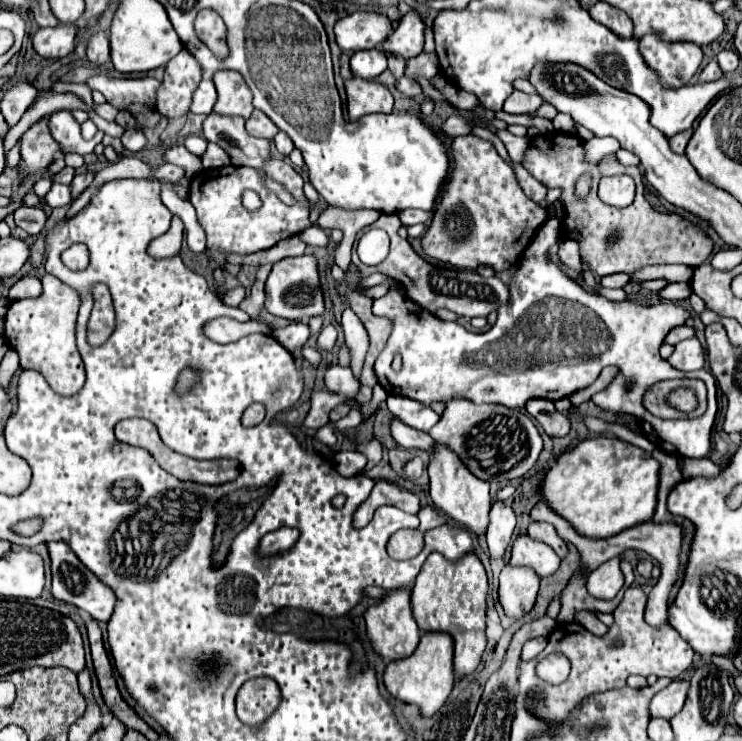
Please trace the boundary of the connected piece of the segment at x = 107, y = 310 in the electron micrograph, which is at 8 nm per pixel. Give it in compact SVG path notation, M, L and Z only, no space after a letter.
M102 283L92 287L94 305L88 321L88 343L102 345L115 329L115 312L109 289Z

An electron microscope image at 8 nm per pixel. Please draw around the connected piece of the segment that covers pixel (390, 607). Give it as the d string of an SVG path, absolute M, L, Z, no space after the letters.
M400 587L400 589L392 589L386 591L386 595L380 599L378 605L368 607L368 611L364 613L366 619L366 627L368 627L368 637L374 645L374 651L380 653L384 659L402 659L414 653L414 649L418 647L420 641L420 627L414 619L412 613L412 603L410 603L410 587Z

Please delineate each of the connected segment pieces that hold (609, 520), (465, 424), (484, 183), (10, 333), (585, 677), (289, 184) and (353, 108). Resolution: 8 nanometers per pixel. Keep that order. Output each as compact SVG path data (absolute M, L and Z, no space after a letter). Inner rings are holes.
M592 437L564 453L548 471L542 499L586 537L606 539L650 521L656 511L660 463L640 447L616 437ZM576 449L576 451L574 451Z
M468 399L448 401L430 437L436 443L448 445L476 477L490 483L504 483L526 475L542 451L542 437L526 413L498 403L474 403Z
M476 135L456 137L452 143L452 161L454 161L452 173L444 185L432 223L422 237L424 253L432 259L466 269L476 269L478 265L490 265L496 271L502 271L512 267L528 247L536 229L548 219L548 211L546 209L542 211L538 203L526 197L526 193L522 191L516 179L514 169L502 161L502 157L496 153L490 141L480 139Z
M44 275L42 285L44 291L40 297L20 299L10 305L6 313L4 337L8 345L18 351L20 365L24 369L40 371L56 393L74 395L84 385L84 363L76 347L76 315L80 295L52 275Z
M638 587L626 589L624 599L614 613L614 623L604 637L592 635L580 623L560 623L552 631L548 639L548 647L536 659L530 659L520 665L518 699L524 703L524 707L530 713L536 713L536 717L542 717L552 723L560 723L568 715L568 711L574 709L574 705L580 703L584 697L592 693L624 687L628 675L642 675L642 677L656 675L656 677L670 677L670 679L680 677L692 665L694 651L670 625L664 625L662 629L654 631L644 623L646 601L648 597L642 589ZM616 639L620 639L622 643L614 645ZM550 653L562 653L572 663L570 677L562 685L546 685L534 673L536 663Z
M272 159L266 165L266 171L272 179L276 179L278 183L282 183L296 199L298 203L288 207L284 205L272 191L268 191L264 187L264 183L260 181L258 173L250 167L220 167L220 169L208 169L198 173L192 179L192 205L196 209L198 215L198 223L200 227L206 231L206 253L220 265L226 263L228 253L238 253L238 255L250 255L256 253L260 249L270 249L272 245L276 245L282 239L288 239L296 233L300 233L302 229L310 227L308 221L308 199L302 193L302 177L294 171L292 165ZM244 189L254 189L260 199L262 199L262 207L258 211L246 211L242 207L242 191Z
M362 77L348 79L346 95L348 95L350 121L356 121L368 113L390 113L394 105L394 99L388 87L374 79L362 79Z

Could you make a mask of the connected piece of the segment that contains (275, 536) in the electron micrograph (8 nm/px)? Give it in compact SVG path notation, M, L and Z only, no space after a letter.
M280 527L268 535L264 535L260 539L260 545L258 545L258 555L260 557L272 557L272 555L278 555L278 553L284 553L284 551L290 551L296 541L298 541L298 531L296 529L290 529L290 527Z

